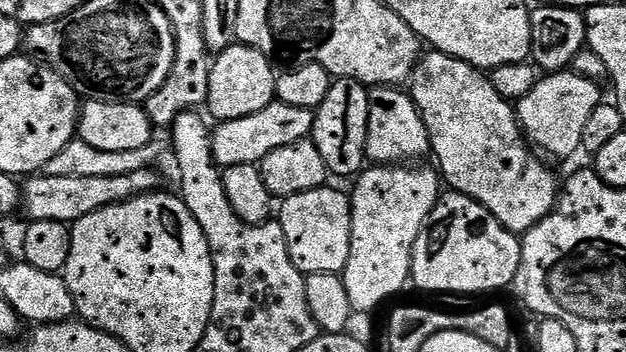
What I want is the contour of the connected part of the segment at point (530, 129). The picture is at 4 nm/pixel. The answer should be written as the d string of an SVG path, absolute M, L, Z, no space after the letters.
M571 70L543 75L536 86L528 90L528 94L524 94L524 98L516 104L518 122L527 141L547 157L570 156L574 151L577 153L582 147L588 117L604 100L598 88L601 87L595 81Z

